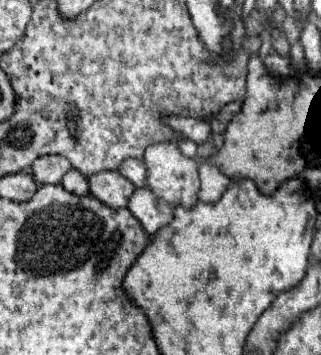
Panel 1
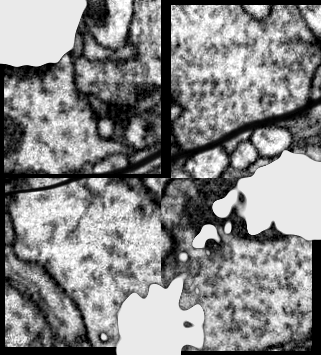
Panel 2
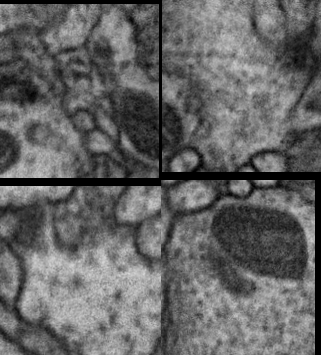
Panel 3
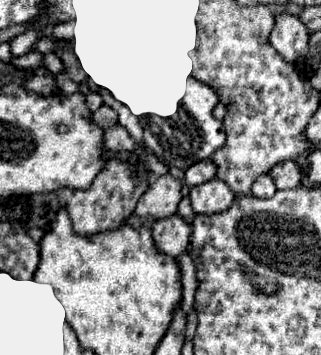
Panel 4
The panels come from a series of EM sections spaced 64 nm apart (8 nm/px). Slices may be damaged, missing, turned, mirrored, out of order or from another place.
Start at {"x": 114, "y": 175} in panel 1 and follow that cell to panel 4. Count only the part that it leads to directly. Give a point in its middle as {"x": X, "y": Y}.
{"x": 214, "y": 196}

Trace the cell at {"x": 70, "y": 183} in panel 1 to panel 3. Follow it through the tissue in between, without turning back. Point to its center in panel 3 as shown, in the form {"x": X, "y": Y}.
{"x": 240, "y": 186}

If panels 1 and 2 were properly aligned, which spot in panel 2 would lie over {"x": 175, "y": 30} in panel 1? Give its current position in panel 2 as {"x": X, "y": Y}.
{"x": 145, "y": 19}

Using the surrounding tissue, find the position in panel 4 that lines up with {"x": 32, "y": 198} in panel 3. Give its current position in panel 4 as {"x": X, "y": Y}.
{"x": 48, "y": 186}

